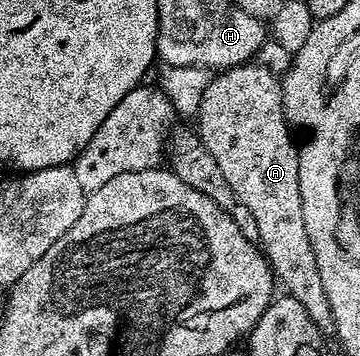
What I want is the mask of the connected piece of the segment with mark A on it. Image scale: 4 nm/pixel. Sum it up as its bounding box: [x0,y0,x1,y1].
[195,61,334,337]

